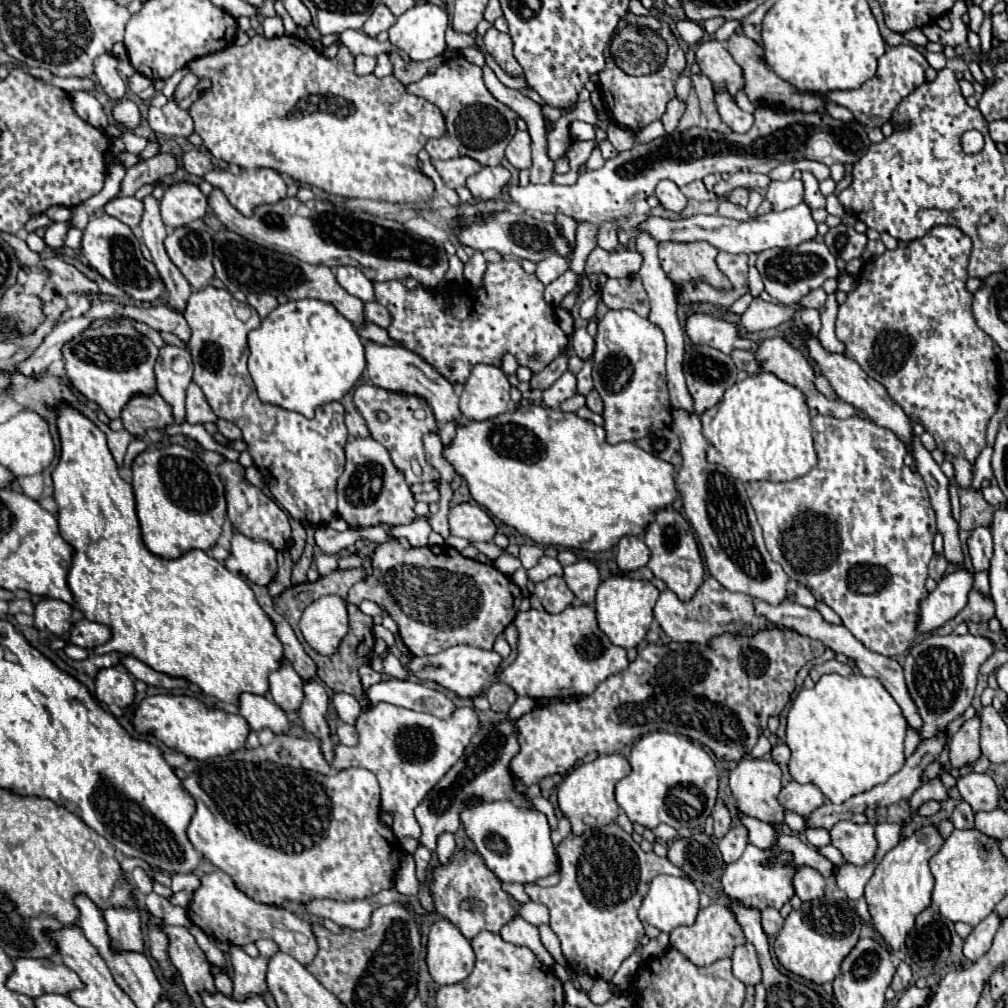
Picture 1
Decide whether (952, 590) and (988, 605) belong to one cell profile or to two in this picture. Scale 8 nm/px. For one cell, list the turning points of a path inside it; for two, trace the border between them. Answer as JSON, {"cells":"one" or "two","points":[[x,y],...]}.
{"cells":"two","points":[[935,633],[941,625],[954,618],[958,612],[961,612],[966,607],[968,596],[974,589]]}

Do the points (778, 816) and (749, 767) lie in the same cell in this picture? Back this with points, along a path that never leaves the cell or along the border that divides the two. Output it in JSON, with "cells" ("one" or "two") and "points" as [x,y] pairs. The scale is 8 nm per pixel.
{"cells":"one","points":[[766,791]]}

